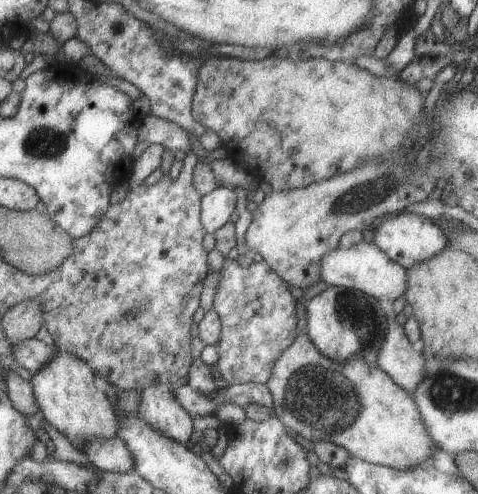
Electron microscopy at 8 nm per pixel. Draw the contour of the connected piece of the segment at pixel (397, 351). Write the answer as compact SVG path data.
M393 312L386 316L386 334L378 351L377 365L400 388L413 393L424 378L425 358L418 347L410 344L403 328L396 324Z

